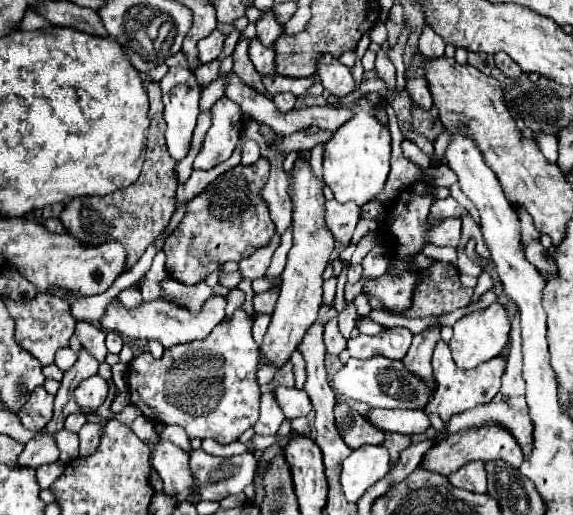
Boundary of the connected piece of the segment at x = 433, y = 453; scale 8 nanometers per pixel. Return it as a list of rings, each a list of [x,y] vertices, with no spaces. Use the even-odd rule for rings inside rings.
[[[484,424],[480,428],[466,428],[466,430],[450,434],[446,440],[442,440],[440,444],[432,446],[426,452],[422,464],[426,464],[426,468],[430,468],[442,476],[448,476],[450,472],[456,472],[466,462],[472,462],[472,460],[490,462],[490,460],[498,460],[498,458],[506,460],[508,464],[514,464],[516,468],[520,468],[520,464],[524,462],[524,454],[520,450],[518,442],[514,440],[514,436],[508,432],[508,428],[502,428],[502,424]]]

